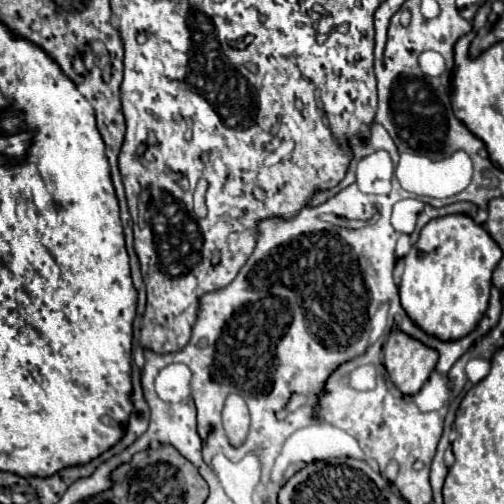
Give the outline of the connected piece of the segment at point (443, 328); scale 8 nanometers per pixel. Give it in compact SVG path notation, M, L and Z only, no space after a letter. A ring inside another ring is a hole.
M465 213L431 219L403 259L401 305L425 329L443 341L471 333L487 311L491 275L501 259L501 249L489 231Z

